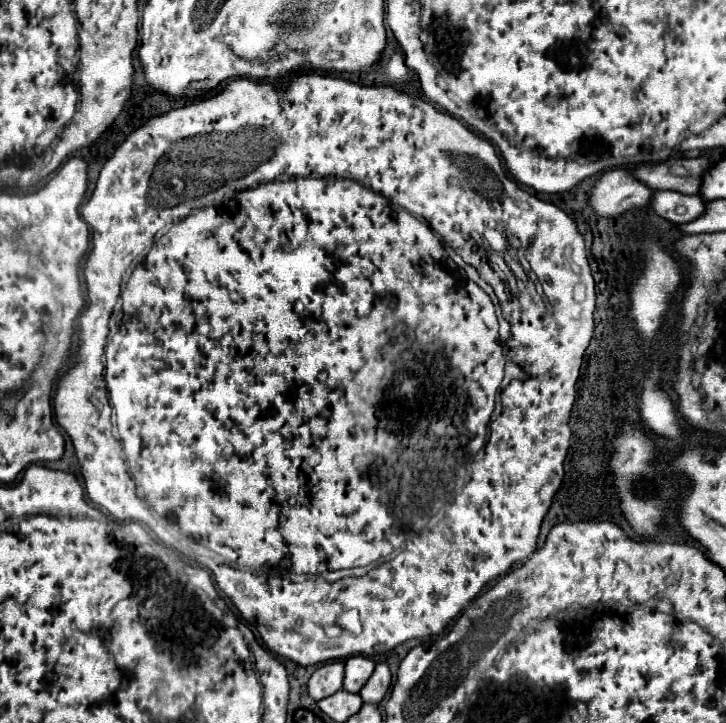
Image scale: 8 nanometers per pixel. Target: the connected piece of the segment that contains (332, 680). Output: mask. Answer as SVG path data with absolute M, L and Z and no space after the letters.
M328 662L320 666L308 680L308 694L314 700L320 700L324 696L336 694L342 688L344 680L344 664L342 662Z

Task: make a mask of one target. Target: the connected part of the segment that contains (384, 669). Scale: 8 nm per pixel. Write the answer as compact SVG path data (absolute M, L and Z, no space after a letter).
M376 664L374 674L368 678L368 682L360 690L360 698L364 700L364 704L378 704L386 696L390 682L392 682L390 668L386 664Z

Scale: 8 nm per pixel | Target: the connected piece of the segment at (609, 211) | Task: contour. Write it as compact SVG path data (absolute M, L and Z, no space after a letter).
M618 168L604 172L588 196L588 206L594 210L594 214L602 218L618 218L628 210L648 206L652 190L638 184L628 170Z

